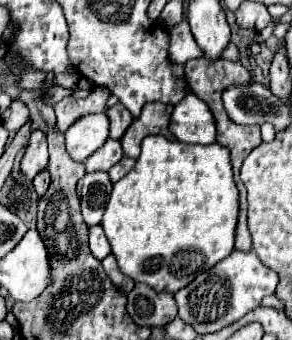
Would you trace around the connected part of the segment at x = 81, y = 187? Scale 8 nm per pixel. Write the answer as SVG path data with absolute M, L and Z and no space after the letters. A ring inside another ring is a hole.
M93 172L85 174L77 184L77 194L81 198L81 214L87 226L101 224L101 216L105 210L105 204L111 194L111 180L107 172Z

